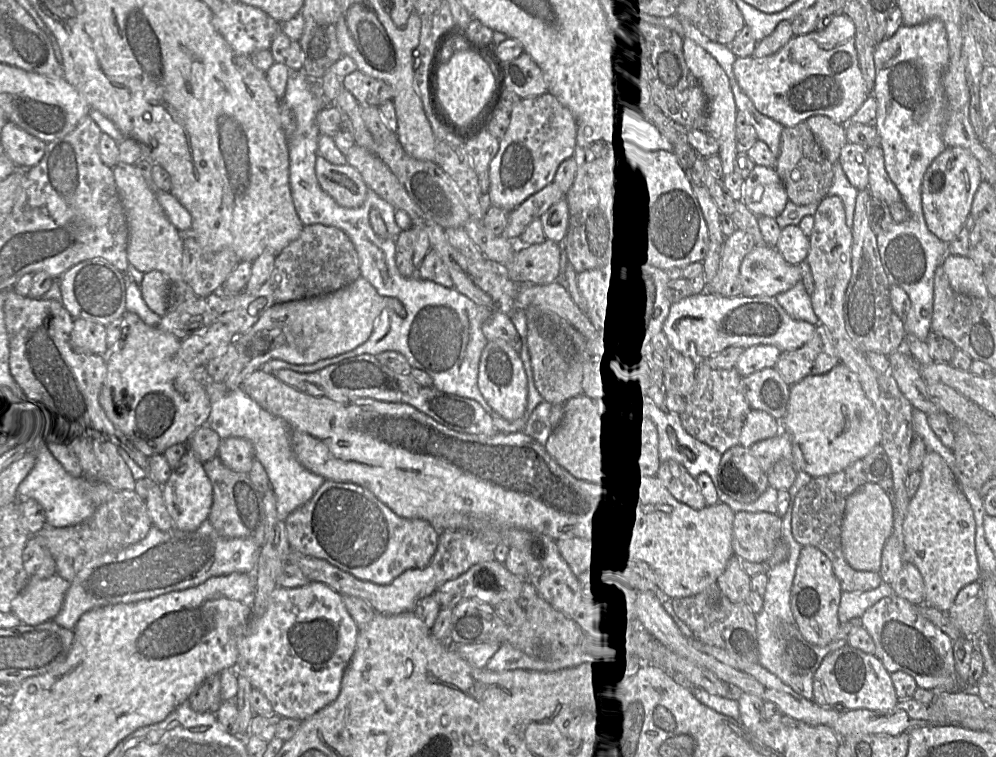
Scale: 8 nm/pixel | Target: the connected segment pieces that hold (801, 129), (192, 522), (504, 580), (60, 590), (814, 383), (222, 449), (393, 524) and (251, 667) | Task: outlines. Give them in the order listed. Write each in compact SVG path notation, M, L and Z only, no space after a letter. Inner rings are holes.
M806 121L783 128L780 152L774 168L785 186L788 199L798 206L820 203L828 195L834 177L833 163L827 158Z
M188 444L184 455L171 468L168 480L162 485L162 493L165 506L173 521L173 528L191 531L208 520L213 501L212 485L203 468L203 463L189 448Z
M496 559L478 562L464 573L440 585L434 592L436 600L442 607L454 607L461 600L475 597L480 601L495 605L503 600L517 601L527 578L510 572L503 562Z
M57 573L46 578L30 578L11 602L11 613L23 624L51 621L60 612L69 583Z
M840 362L825 374L809 375L791 385L785 416L779 420L792 442L793 465L812 478L844 470L881 443L878 415L858 377Z
M227 437L221 439L217 456L222 463L235 472L248 473L255 459L254 448L245 438Z
M325 480L308 502L290 513L285 519L285 528L291 550L326 560L358 579L378 584L392 581L407 569L427 565L437 549L440 536L440 531L426 520L397 515L366 487L333 480Z
M310 581L307 585L296 588L278 586L270 595L269 604L265 613L260 618L256 619L253 619L250 616L245 628L243 628L243 633L239 636L237 641L238 659L236 668L249 679L253 688L257 688L267 697L275 714L278 714L281 717L297 718L303 721L332 703L338 697L341 689L342 677L355 650L358 633L359 627L349 614L344 604L343 596L328 585L322 582Z

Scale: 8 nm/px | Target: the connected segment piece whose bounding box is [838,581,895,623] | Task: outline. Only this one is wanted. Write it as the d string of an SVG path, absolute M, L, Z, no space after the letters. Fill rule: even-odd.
M883 582L874 590L864 592L848 592L841 594L838 607L838 618L840 623L846 623L862 615L882 598L895 594L890 585Z

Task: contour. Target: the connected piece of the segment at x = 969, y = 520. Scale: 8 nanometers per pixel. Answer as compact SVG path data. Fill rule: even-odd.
M928 451L920 471L921 483L910 499L903 523L905 560L916 566L924 580L925 604L948 611L963 587L980 580L974 512L954 473L938 453Z

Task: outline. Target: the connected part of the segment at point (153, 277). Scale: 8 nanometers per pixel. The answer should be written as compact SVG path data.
M158 270L143 274L140 284L141 295L151 311L163 316L170 308L170 281Z

